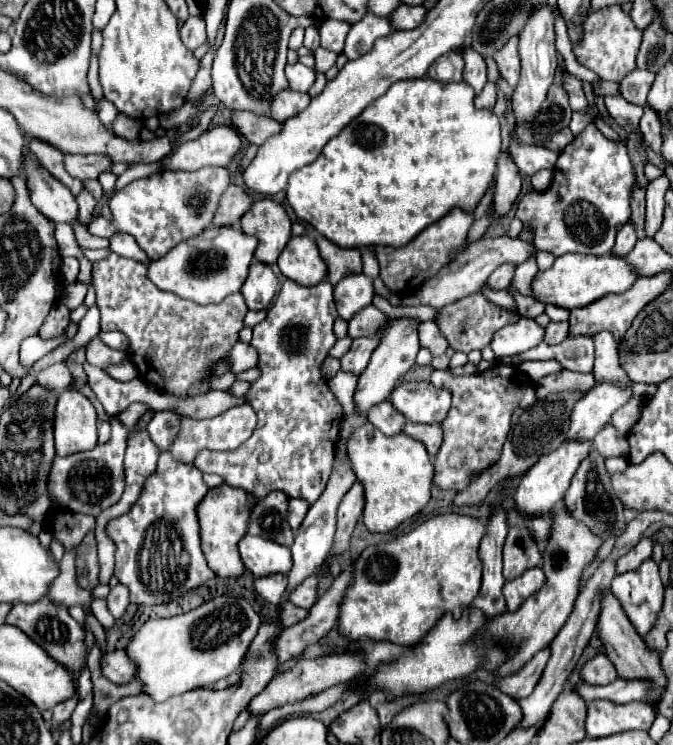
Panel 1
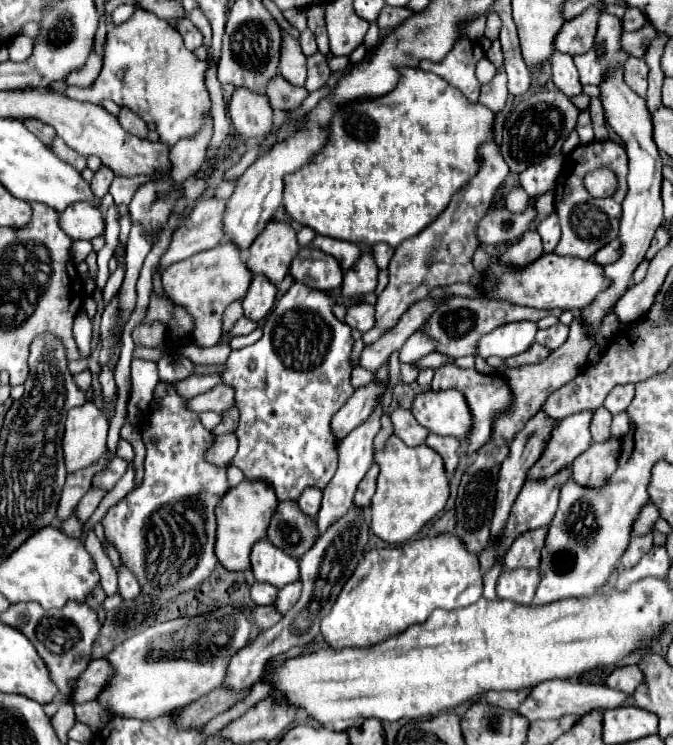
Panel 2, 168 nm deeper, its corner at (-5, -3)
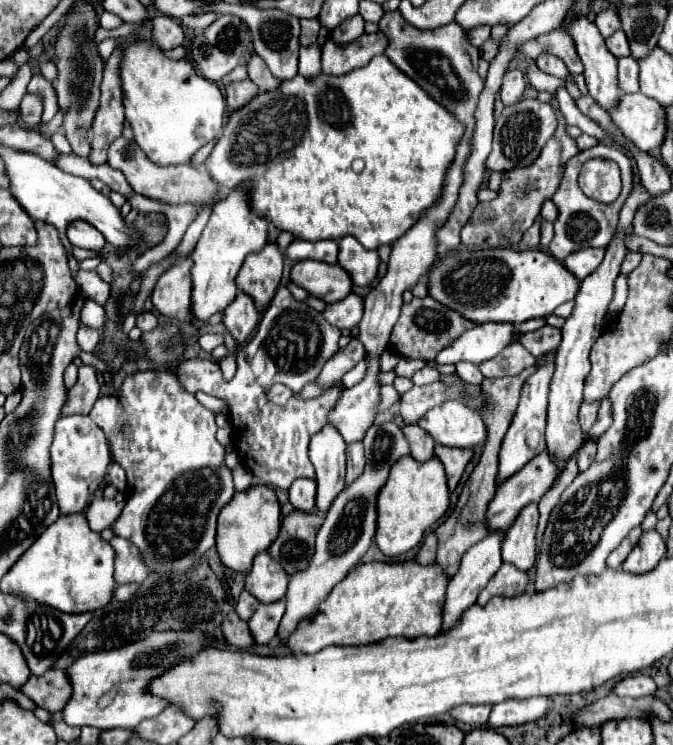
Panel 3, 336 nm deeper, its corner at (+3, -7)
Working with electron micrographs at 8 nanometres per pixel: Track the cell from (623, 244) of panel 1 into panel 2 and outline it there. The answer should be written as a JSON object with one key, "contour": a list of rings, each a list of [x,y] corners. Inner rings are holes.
{"contour":[[[614,239],[612,243],[608,243],[606,247],[600,247],[600,251],[596,251],[594,263],[598,263],[598,265],[604,267],[608,263],[614,263],[618,257],[620,257],[620,241]]]}

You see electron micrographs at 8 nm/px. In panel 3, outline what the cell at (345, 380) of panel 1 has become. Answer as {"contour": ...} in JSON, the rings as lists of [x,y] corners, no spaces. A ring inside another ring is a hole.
{"contour":[[[362,361],[360,365],[356,365],[354,369],[350,369],[350,371],[344,375],[342,383],[344,383],[346,387],[354,387],[356,383],[360,383],[360,379],[364,379],[364,373],[366,373],[366,363]]]}

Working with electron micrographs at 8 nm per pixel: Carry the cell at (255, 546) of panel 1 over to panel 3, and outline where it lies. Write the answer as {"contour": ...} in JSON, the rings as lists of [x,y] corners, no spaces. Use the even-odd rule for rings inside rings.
{"contour":[[[262,551],[254,557],[252,569],[246,575],[246,591],[252,593],[260,603],[274,603],[278,599],[284,599],[288,587],[288,575],[268,555],[268,551]]]}

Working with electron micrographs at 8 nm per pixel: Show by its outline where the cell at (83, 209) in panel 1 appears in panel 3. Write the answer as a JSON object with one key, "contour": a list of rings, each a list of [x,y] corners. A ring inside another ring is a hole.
{"contour":[[[114,49],[110,61],[104,69],[104,79],[100,85],[102,97],[96,117],[92,121],[92,139],[90,139],[90,163],[106,163],[106,149],[108,143],[118,139],[124,129],[124,105],[122,105],[122,91],[118,79],[118,65],[120,65],[120,49]]]}

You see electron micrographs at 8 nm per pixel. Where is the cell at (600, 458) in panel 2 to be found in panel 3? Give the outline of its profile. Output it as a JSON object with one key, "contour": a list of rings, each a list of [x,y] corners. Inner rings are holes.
{"contour":[[[586,443],[586,445],[578,451],[578,455],[576,455],[576,459],[578,459],[578,469],[580,469],[580,471],[588,469],[594,457],[596,457],[596,443]]]}

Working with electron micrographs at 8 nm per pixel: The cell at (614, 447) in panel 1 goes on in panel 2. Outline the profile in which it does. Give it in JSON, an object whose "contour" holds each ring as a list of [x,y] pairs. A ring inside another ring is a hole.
{"contour":[[[598,407],[592,411],[592,423],[590,423],[590,433],[594,441],[606,441],[610,437],[610,423],[612,415],[608,409]]]}

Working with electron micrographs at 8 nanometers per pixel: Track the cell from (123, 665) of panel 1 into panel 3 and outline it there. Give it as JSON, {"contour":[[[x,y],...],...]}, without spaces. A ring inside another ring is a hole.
{"contour":[[[50,669],[40,677],[32,675],[20,691],[26,693],[38,707],[56,713],[64,709],[64,703],[68,703],[72,685],[68,683],[68,675],[64,675],[62,669]]]}

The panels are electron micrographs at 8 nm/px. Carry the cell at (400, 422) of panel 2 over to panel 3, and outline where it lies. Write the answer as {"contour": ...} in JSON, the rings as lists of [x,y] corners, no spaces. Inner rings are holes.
{"contour":[[[402,425],[404,437],[410,443],[410,455],[416,461],[426,461],[434,455],[434,439],[418,425]]]}

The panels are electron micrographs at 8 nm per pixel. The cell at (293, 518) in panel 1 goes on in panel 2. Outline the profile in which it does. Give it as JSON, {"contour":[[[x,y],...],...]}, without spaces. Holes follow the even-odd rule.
{"contour":[[[308,487],[304,489],[304,493],[300,495],[298,499],[298,505],[302,507],[302,511],[306,515],[310,515],[312,519],[318,515],[318,509],[320,509],[320,499],[322,499],[322,491],[316,489],[316,487]]]}

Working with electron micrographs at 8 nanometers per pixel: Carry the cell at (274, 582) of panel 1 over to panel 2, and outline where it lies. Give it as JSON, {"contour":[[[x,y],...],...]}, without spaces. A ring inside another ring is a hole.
{"contour":[[[254,583],[252,591],[250,591],[250,597],[256,605],[272,605],[272,599],[276,599],[276,593],[278,593],[278,589],[272,587],[272,585]]]}

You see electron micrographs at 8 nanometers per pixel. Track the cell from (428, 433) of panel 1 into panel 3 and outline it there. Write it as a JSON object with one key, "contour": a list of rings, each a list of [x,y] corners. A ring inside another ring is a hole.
{"contour":[[[436,445],[436,457],[442,461],[448,477],[448,487],[454,489],[464,473],[466,463],[472,457],[472,449],[458,449],[458,447],[446,447],[446,445]]]}

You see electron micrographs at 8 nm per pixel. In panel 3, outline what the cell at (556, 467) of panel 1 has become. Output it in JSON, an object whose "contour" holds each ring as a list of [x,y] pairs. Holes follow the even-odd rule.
{"contour":[[[492,531],[488,533],[488,537],[484,537],[482,541],[478,541],[472,549],[468,549],[460,561],[460,569],[458,573],[450,579],[448,583],[448,591],[446,591],[446,605],[444,605],[444,623],[442,623],[442,631],[448,631],[452,629],[462,611],[466,611],[468,607],[472,607],[478,599],[478,593],[482,591],[482,587],[492,579],[492,575],[500,569],[502,565],[502,559],[500,559],[500,547],[502,547],[502,541],[504,541],[504,535],[506,531]]]}

